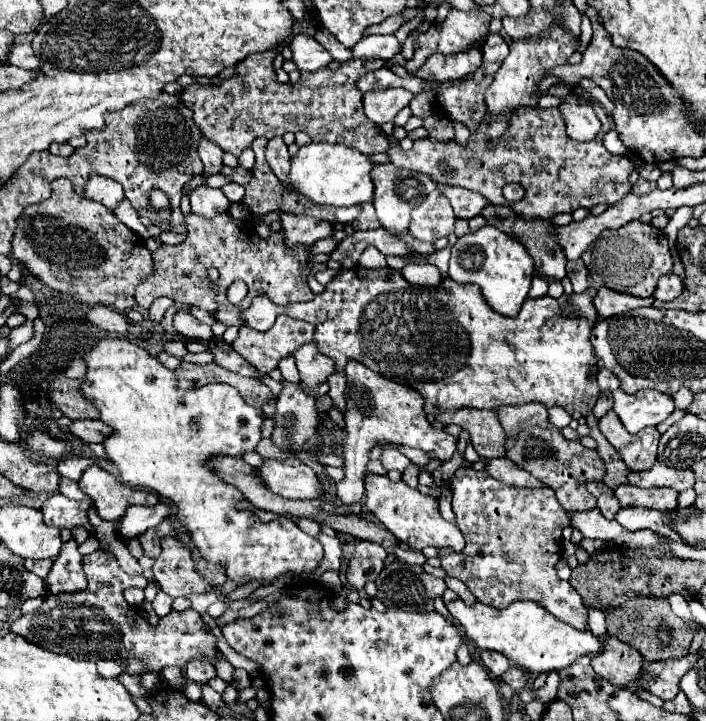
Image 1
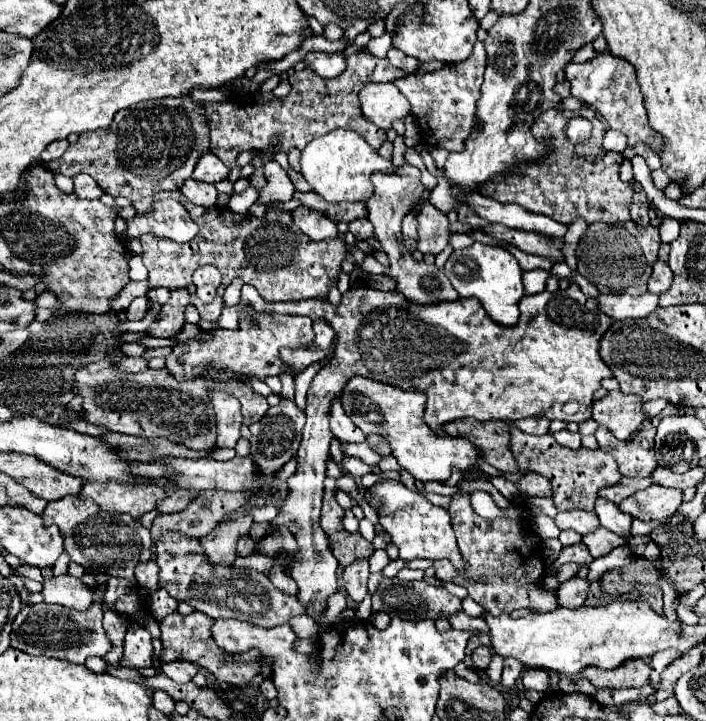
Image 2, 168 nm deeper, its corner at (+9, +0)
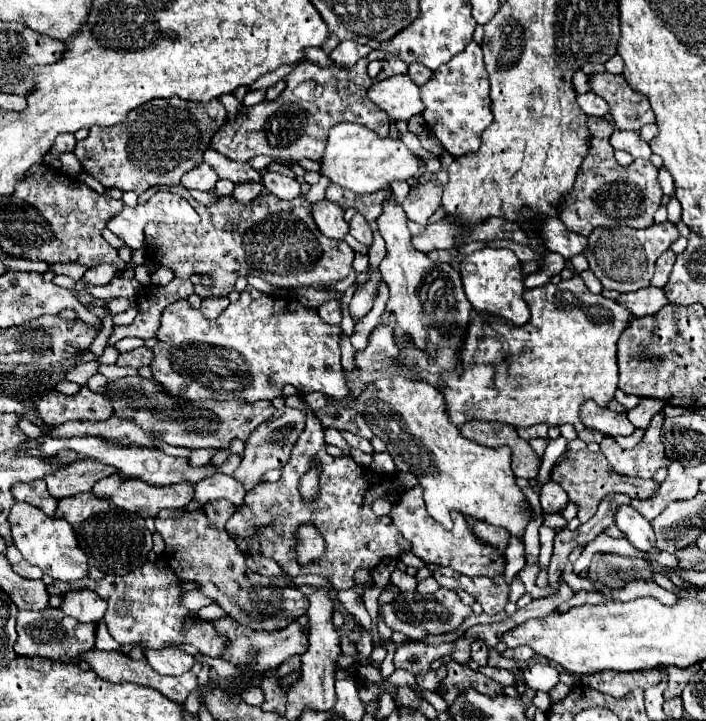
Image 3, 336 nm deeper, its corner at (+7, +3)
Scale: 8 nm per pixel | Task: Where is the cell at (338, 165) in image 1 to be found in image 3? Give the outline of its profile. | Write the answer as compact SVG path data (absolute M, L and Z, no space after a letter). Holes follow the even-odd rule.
M337 123L333 129L329 129L325 157L321 159L321 173L327 175L333 183L363 195L387 189L391 181L411 179L419 171L421 161L423 157L407 149L407 145L401 139L379 137L371 129L357 123Z

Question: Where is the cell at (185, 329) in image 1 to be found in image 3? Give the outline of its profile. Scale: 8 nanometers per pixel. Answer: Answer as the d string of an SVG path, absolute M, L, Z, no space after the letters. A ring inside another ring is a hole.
M173 279L169 285L147 285L141 287L137 293L137 307L139 313L131 325L125 327L113 327L113 333L109 335L107 345L115 345L117 341L125 337L139 337L139 339L151 339L155 331L159 329L159 317L161 311L177 301L187 299L193 293L193 283L183 279ZM143 297L143 299L141 299Z

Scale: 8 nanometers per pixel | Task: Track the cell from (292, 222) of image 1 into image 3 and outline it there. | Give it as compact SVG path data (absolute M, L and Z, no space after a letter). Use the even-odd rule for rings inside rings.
M319 201L313 205L313 219L323 235L329 239L343 239L347 235L347 223L343 219L341 205L333 201Z

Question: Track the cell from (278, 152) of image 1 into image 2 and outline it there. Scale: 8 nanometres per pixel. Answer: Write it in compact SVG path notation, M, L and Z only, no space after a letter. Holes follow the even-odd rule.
M271 158L265 162L263 168L265 168L265 176L267 176L267 186L259 194L257 202L267 204L271 200L281 200L281 202L291 200L291 194L295 192L295 188L293 188L293 182L289 180L287 172L279 166L279 162L275 158Z

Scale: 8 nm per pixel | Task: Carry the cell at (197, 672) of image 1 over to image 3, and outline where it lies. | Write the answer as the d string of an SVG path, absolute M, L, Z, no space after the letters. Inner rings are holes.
M165 647L165 649L147 649L145 651L147 663L161 675L181 675L191 669L195 663L193 655L187 655L179 647Z

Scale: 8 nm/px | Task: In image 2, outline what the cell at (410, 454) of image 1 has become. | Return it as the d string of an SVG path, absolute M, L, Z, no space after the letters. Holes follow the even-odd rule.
M370 434L367 436L366 440L371 444L371 448L373 448L375 452L379 452L381 456L391 456L391 448L389 448L387 440L383 440L383 436Z

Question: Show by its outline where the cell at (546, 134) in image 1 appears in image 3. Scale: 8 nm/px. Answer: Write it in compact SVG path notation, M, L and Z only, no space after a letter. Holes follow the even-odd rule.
M589 117L591 131L591 147L581 165L573 191L567 195L563 211L559 219L579 235L589 237L589 231L597 227L617 229L617 225L625 225L631 229L643 229L653 225L653 213L661 205L663 191L657 181L657 167L647 159L639 159L631 163L631 167L621 167L613 157L613 147L609 143L613 125L603 117Z

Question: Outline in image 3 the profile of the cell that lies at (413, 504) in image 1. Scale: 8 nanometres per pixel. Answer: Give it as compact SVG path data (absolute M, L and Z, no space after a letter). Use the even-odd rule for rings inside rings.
M415 485L413 489L409 489L405 495L401 495L399 505L392 505L391 519L397 525L397 529L401 531L401 535L413 545L413 553L417 557L421 557L425 563L435 563L439 567L451 567L461 575L467 577L495 577L495 575L503 575L505 573L505 555L499 553L497 549L493 549L491 545L485 545L481 539L477 539L469 527L463 515L455 513L453 529L445 529L443 525L439 525L435 519L429 517L427 509L425 509L425 501L423 501L423 489L421 485Z

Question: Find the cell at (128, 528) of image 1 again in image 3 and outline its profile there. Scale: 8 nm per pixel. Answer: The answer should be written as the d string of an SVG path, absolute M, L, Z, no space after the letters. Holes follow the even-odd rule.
M215 473L199 483L195 483L195 499L201 503L213 501L213 499L227 499L233 505L241 505L246 491L241 482L223 473Z

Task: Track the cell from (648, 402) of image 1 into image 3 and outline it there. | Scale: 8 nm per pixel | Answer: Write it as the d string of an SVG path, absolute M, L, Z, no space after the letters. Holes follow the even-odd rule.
M585 401L579 411L579 419L587 429L597 429L603 435L631 435L635 427L625 413L615 413L611 409L601 409L595 401Z

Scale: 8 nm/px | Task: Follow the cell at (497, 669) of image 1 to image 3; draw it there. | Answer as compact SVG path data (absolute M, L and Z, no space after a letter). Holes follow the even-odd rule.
M473 641L471 643L471 659L479 667L485 667L487 665L487 657L489 657L489 647L485 645L485 641Z

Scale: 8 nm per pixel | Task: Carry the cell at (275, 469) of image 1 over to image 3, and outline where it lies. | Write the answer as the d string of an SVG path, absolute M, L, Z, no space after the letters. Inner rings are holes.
M43 437L43 443L39 445L39 449L31 451L33 455L37 457L51 457L55 455L59 449L73 449L77 453L83 453L91 459L97 459L101 463L107 463L107 465L113 465L117 467L119 475L121 477L137 477L137 479L143 479L151 485L173 485L173 483L181 483L183 479L185 481L191 481L191 483L197 483L209 475L215 475L219 471L219 467L191 467L187 463L187 459L183 457L169 457L165 455L163 451L159 449L135 449L135 447L119 447L119 445L113 445L111 441L105 441L105 439L99 439L99 437L73 437L73 439L53 439L53 437Z

